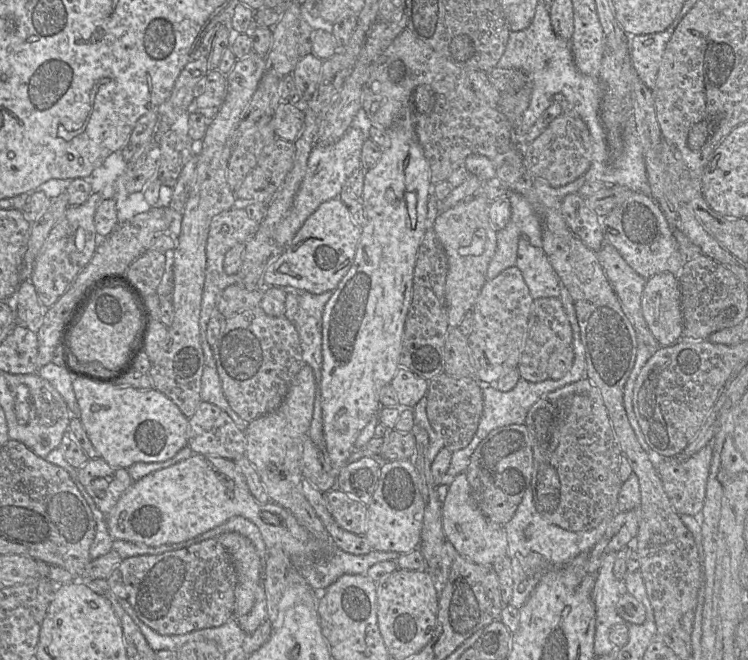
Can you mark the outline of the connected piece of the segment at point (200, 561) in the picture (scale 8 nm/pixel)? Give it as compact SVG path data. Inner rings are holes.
M216 538L163 554L128 557L106 581L108 591L118 599L127 600L138 618L161 635L181 635L219 627L235 618L236 569L230 553Z

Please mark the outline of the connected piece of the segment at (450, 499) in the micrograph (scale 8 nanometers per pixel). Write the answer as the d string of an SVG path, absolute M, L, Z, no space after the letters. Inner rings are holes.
M466 473L457 475L454 481L448 486L445 500L441 503L441 520L445 540L453 545L459 555L471 562L480 565L492 565L497 558L506 555L508 541L504 526L491 521L476 506L471 496L471 489Z

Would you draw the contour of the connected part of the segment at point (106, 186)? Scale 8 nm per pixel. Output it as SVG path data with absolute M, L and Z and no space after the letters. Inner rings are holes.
M118 150L109 155L101 166L96 168L88 177L81 179L86 179L88 183L91 184L92 192L98 193L102 200L111 199L116 196L116 181L127 171L128 163L124 160L122 155L122 150Z

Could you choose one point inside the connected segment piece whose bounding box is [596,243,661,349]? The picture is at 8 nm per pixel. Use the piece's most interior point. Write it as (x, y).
(628, 285)

